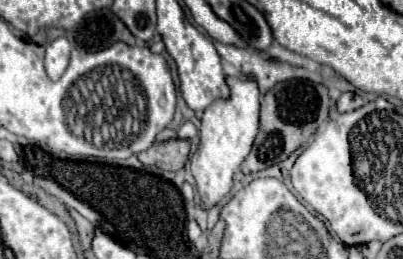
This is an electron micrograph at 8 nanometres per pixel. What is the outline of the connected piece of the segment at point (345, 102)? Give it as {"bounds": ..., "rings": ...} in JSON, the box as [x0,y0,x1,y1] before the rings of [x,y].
{"bounds":[337,93,363,113],"rings":[[[341,93],[341,97],[337,99],[337,111],[339,113],[347,113],[347,111],[353,111],[357,107],[363,105],[363,99],[361,95],[357,93]]]}

